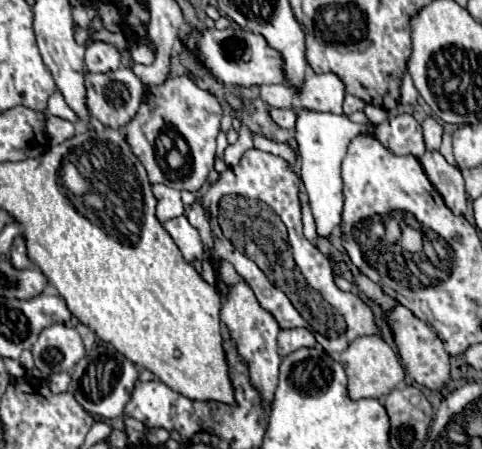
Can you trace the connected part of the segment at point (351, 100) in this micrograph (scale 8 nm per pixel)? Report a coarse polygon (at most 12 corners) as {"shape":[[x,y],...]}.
{"shape":[[345,96],[343,100],[343,112],[363,110],[365,102],[359,100],[357,96]]}

